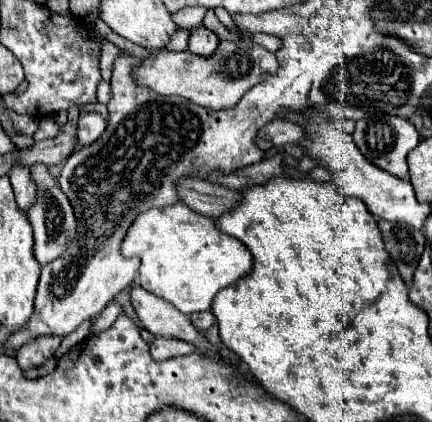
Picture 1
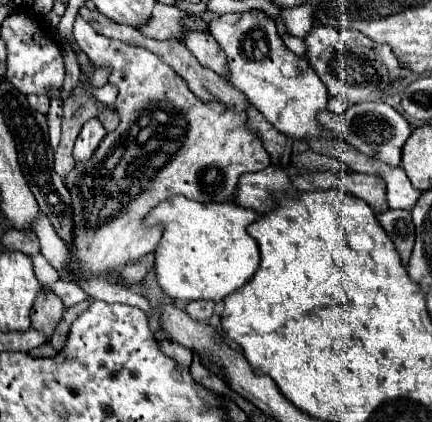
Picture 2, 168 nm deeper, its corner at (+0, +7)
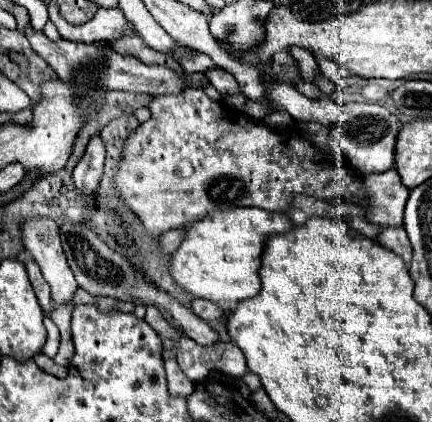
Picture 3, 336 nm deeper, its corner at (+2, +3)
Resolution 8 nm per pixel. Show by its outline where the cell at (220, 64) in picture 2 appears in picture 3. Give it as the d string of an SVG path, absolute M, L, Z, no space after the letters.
M211 68L205 72L207 80L217 88L217 92L221 94L233 94L233 92L239 92L239 86L233 78L233 74L229 74L227 70L223 68Z

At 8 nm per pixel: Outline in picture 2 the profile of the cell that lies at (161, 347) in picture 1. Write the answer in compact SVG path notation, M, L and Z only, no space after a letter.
M163 340L163 342L161 342L161 350L163 350L169 358L177 360L177 366L179 366L179 368L189 368L189 366L191 366L193 352L189 352L189 348L185 348L185 346L177 344L177 342L171 342L171 340Z

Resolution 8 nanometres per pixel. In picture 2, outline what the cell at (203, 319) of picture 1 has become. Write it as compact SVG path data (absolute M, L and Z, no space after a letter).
M193 300L187 304L185 310L193 320L209 320L213 316L213 308L215 308L215 302L211 300Z

